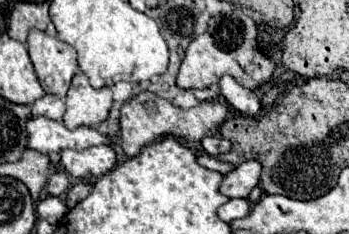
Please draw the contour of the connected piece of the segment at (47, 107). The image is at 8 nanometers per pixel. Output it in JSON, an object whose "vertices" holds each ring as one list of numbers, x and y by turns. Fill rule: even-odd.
{"vertices":[[44,95,40,97,38,101,32,103,32,113,38,117,38,115,44,115,48,119,54,119,54,121,60,121,62,115,66,111,66,105,60,97,56,95]]}

